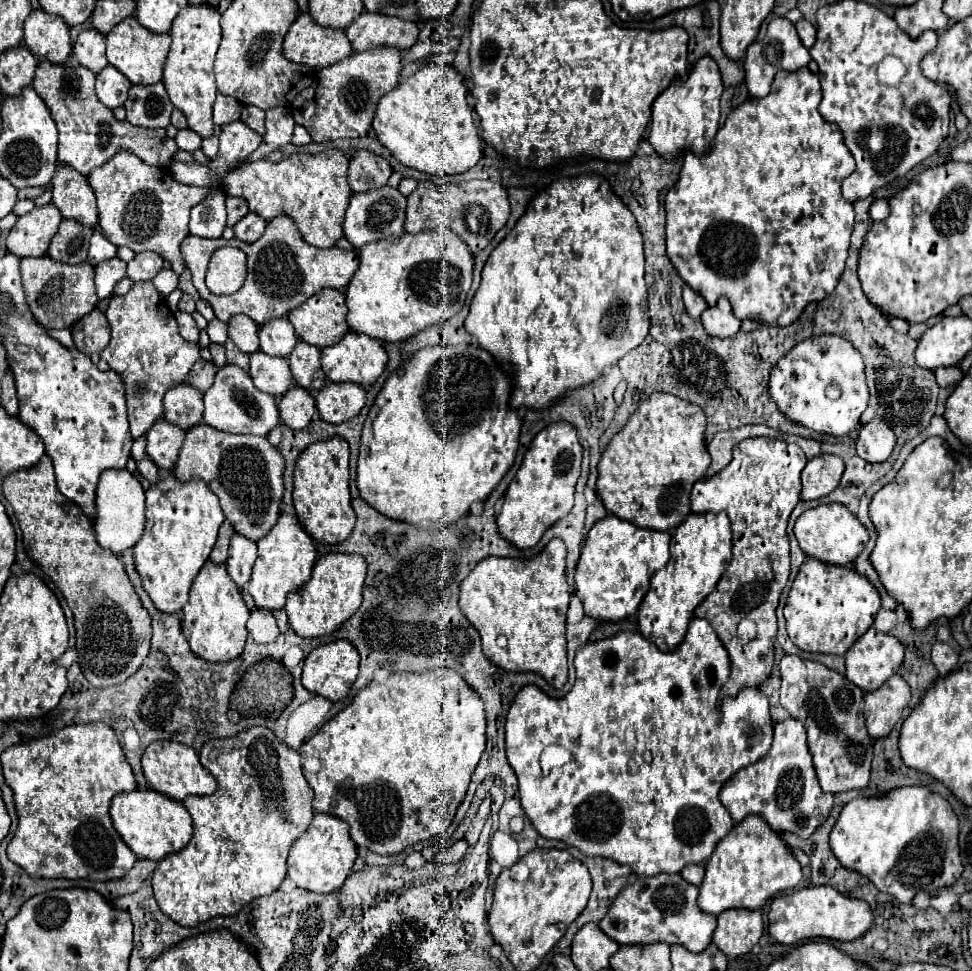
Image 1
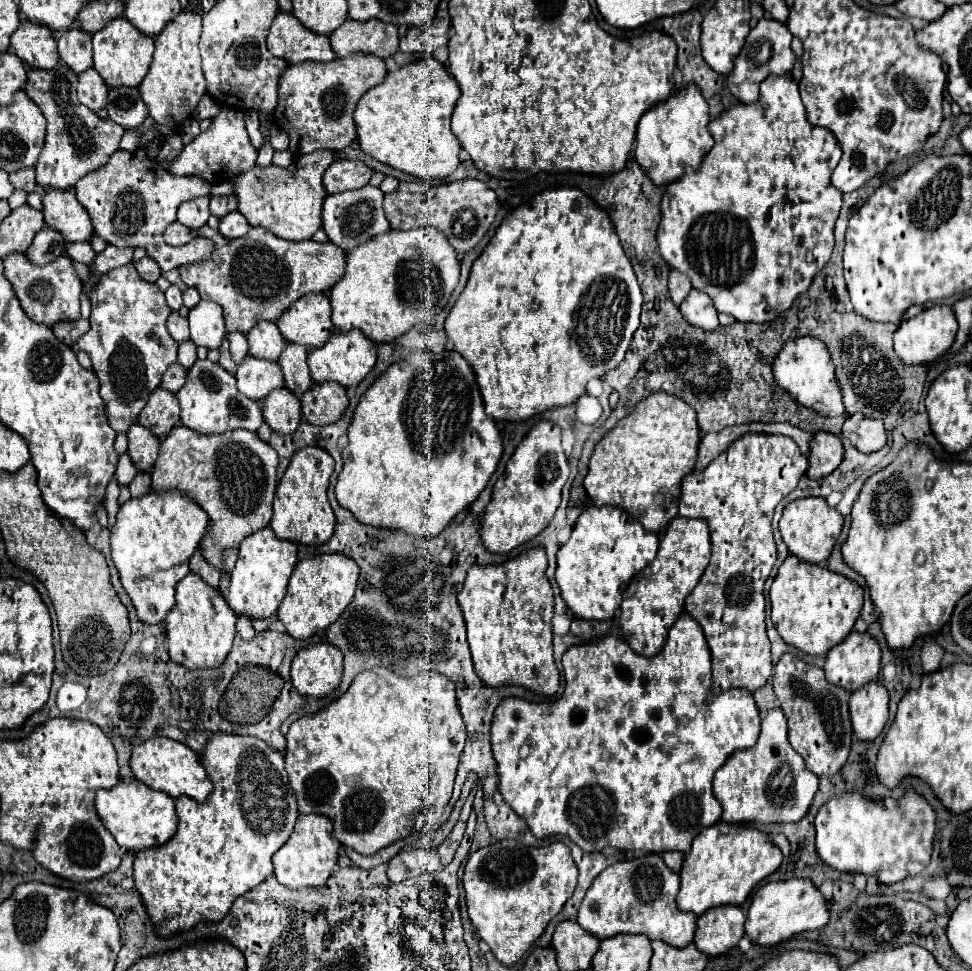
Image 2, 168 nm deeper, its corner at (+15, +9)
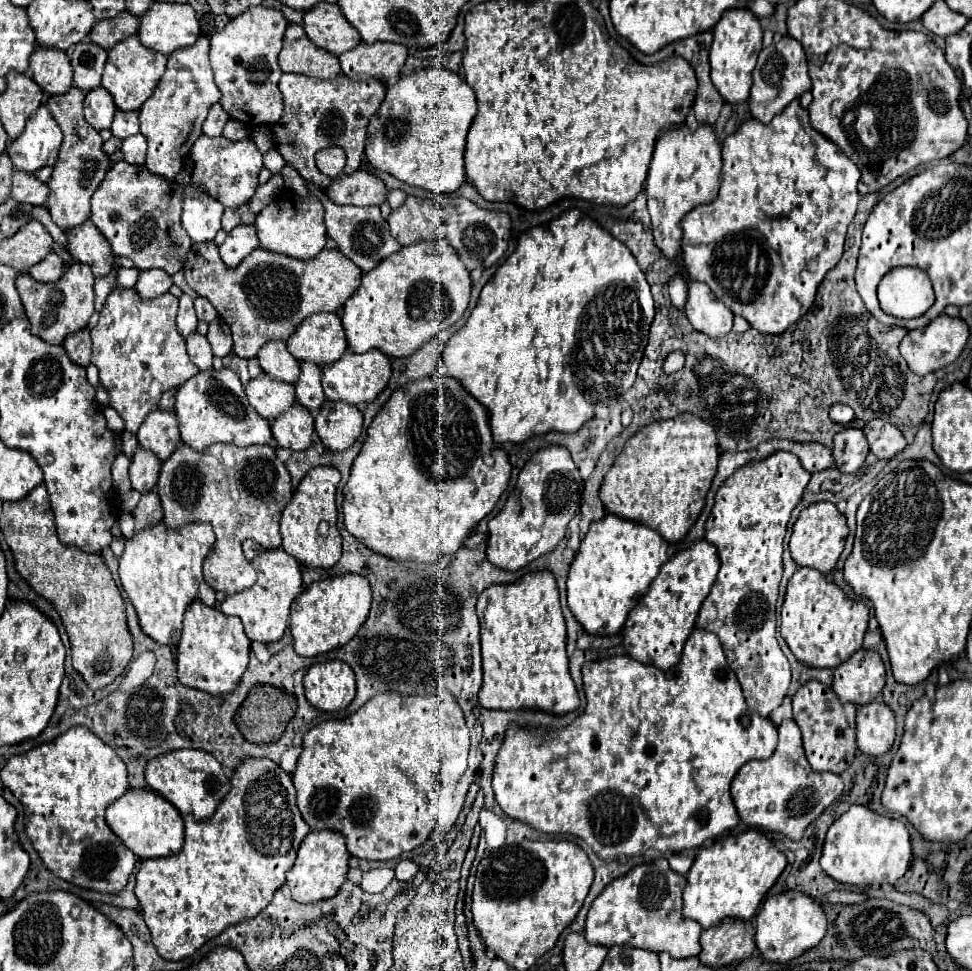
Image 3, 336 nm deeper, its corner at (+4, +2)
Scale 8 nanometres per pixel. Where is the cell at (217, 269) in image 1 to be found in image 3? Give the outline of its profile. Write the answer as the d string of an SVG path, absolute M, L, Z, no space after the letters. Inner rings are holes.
M118 161L92 195L90 219L108 239L114 255L132 259L138 269L162 269L174 275L182 269L188 247L192 245L180 221L184 195L186 185L160 179L142 165Z

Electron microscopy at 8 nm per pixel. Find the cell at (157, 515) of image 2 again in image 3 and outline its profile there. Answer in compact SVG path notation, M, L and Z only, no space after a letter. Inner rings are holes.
M162 523L154 529L144 529L132 539L126 539L120 557L120 581L136 609L140 629L160 645L178 645L182 635L182 615L196 599L202 581L202 563L216 543L212 525L198 523L178 531L166 529Z

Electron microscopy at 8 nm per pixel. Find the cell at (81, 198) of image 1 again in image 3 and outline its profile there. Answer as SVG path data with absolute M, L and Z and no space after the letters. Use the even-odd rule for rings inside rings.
M90 219L84 227L76 227L76 231L68 231L68 251L78 261L92 269L94 277L106 277L114 263L112 249L108 247L106 239L92 227Z

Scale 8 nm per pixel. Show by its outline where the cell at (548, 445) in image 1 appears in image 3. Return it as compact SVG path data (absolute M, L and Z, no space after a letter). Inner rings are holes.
M550 445L532 455L532 459L524 465L514 493L516 495L508 497L502 511L488 521L490 537L486 559L506 571L518 571L534 559L556 549L582 501L584 481L570 453L564 447Z

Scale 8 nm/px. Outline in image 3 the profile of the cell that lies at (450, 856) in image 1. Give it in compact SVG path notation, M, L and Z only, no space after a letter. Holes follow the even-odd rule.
M400 861L400 863L396 865L396 869L394 869L398 881L408 881L408 879L412 879L418 871L420 871L420 867L418 867L414 861Z

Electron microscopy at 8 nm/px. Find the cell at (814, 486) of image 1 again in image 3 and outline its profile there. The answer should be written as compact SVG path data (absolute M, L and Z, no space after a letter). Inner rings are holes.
M848 427L834 437L834 463L842 473L856 473L864 465L868 451L862 427Z

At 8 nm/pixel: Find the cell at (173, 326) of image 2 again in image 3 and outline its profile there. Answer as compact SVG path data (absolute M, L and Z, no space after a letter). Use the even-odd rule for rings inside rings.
M194 333L186 339L186 351L188 351L188 357L190 361L200 369L200 371L210 371L212 369L212 349L210 349L210 343L204 335L200 333Z

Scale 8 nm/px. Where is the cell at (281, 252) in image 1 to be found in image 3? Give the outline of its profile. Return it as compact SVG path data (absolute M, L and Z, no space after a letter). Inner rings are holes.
M212 241L192 243L182 271L188 285L200 297L206 297L216 307L220 319L228 323L234 339L232 351L242 359L256 357L266 341L288 341L308 315L322 311L336 313L360 287L362 279L360 267L346 259L338 249L322 249L318 257L300 263L298 259L272 255L258 247L240 263L240 267L228 269Z

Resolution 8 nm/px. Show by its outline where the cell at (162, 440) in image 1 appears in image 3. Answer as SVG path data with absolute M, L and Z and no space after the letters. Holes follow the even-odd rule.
M138 447L130 459L130 481L132 481L132 489L140 491L140 493L148 493L152 491L152 487L156 487L158 483L158 475L160 475L160 461L156 459L156 455L152 455L150 451L144 451L142 447Z

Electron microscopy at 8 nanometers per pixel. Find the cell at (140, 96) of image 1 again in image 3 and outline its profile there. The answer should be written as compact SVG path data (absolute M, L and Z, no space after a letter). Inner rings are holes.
M116 111L114 123L112 123L110 131L112 131L114 137L126 139L126 137L138 133L138 125L140 125L140 123L138 123L138 111L130 111L130 113Z

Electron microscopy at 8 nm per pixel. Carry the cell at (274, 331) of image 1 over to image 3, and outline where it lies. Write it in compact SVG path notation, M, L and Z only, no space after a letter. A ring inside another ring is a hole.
M280 341L266 343L260 349L258 361L264 373L268 373L276 381L294 385L300 375L300 363L290 355L290 351L286 349L286 343L280 343Z

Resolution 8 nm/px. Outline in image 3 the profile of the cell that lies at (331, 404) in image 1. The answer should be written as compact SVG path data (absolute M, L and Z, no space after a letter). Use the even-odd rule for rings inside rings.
M328 403L316 415L316 433L330 451L346 451L362 433L362 413L348 403Z

